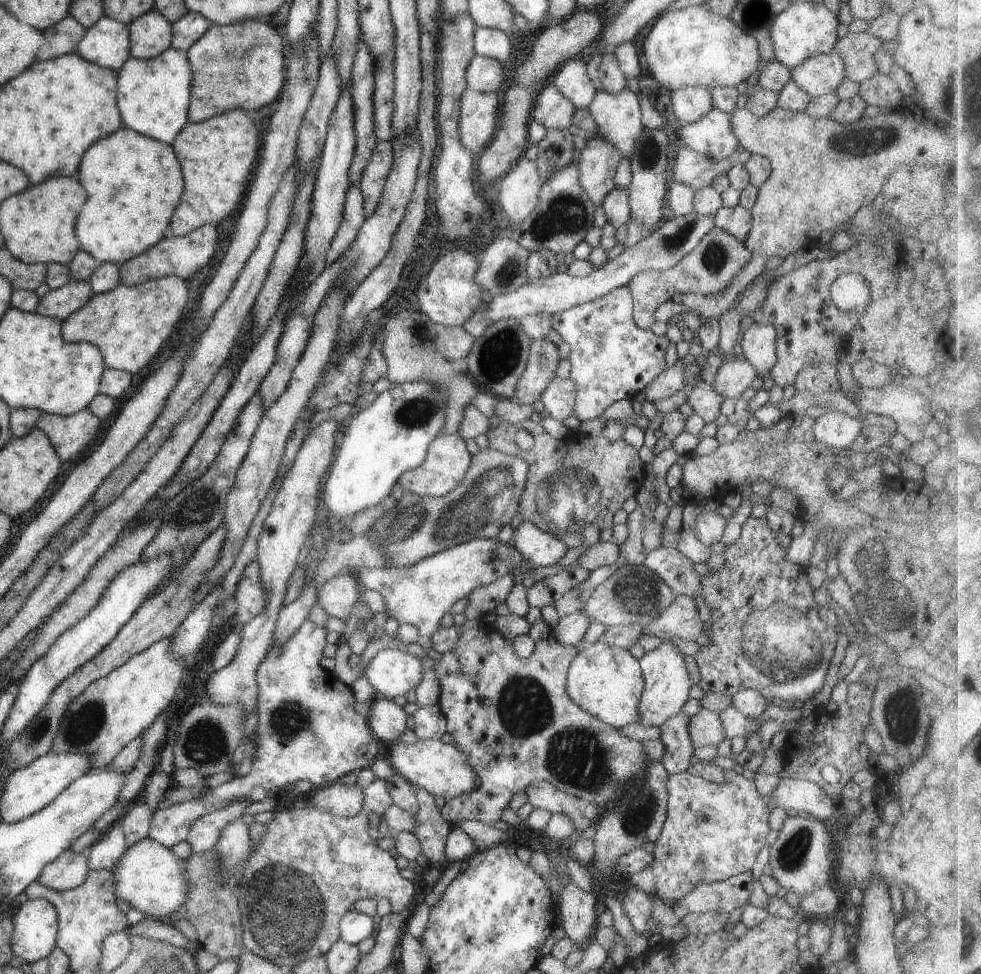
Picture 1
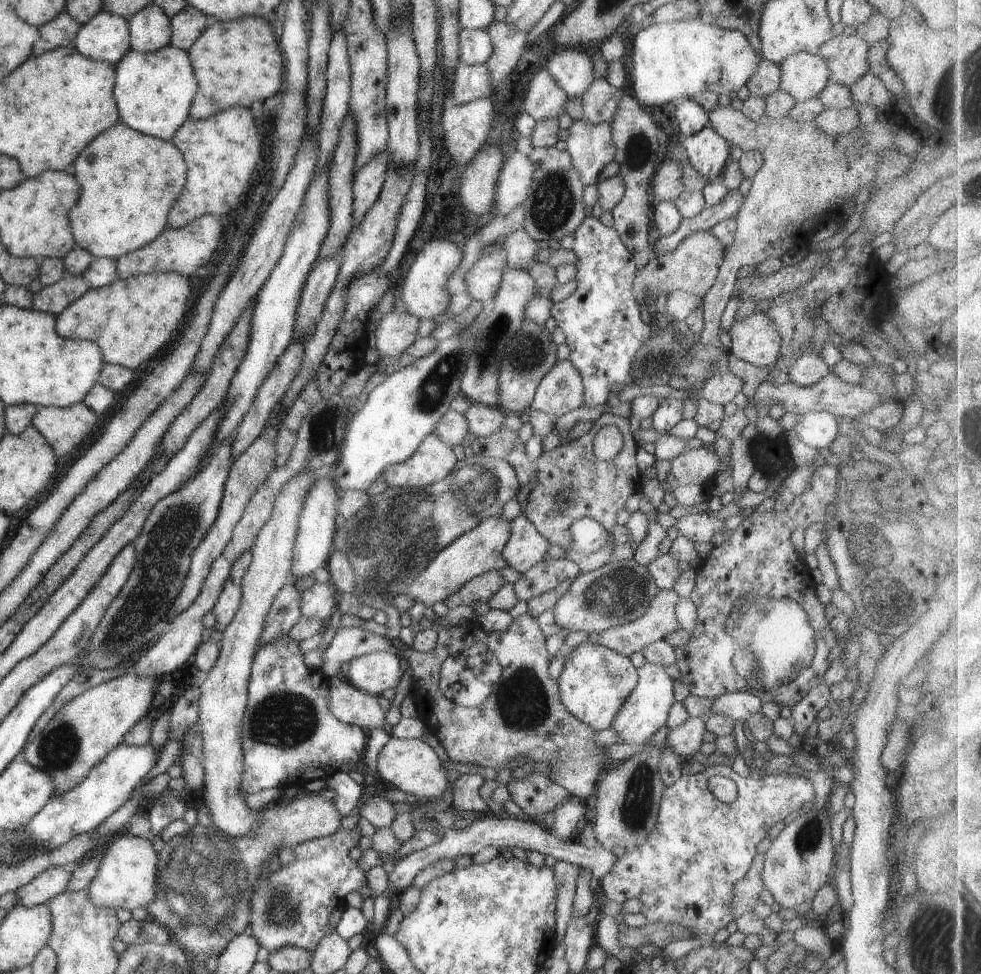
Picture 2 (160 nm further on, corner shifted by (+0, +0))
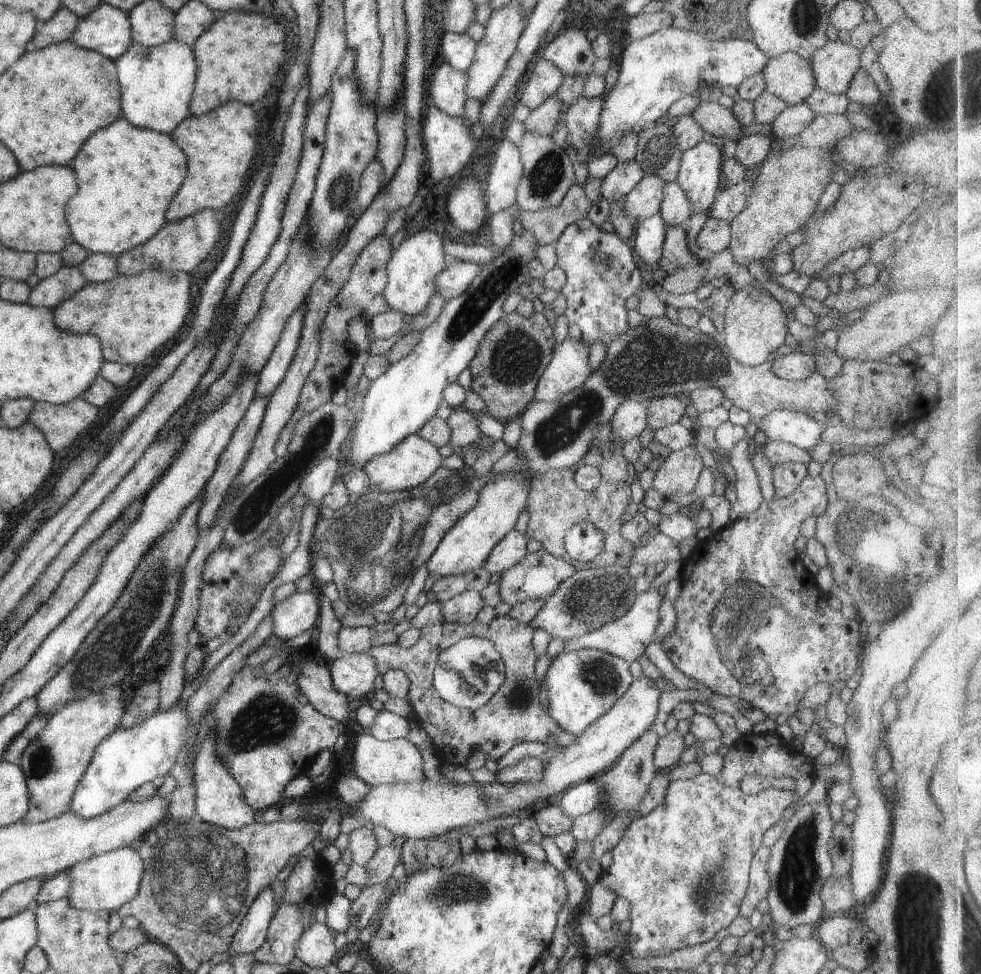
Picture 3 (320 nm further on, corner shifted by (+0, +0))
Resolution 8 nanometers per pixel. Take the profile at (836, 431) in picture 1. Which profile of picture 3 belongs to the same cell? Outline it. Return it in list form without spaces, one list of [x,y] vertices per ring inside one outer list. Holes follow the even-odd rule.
[[[776,409],[757,421],[767,441],[780,441],[809,451],[820,441],[824,426],[803,412]]]

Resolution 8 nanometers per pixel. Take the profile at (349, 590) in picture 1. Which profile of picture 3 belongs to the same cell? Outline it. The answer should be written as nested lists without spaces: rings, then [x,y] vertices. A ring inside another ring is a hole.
[[[316,591],[288,596],[284,601],[273,605],[271,620],[273,634],[281,641],[300,636],[309,628],[319,624],[320,606]]]

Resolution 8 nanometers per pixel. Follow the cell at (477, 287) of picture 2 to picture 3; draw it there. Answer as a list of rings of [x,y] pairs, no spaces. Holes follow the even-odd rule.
[[[449,260],[445,269],[435,278],[435,294],[441,296],[440,302],[450,300],[464,292],[480,269],[480,264],[471,261]]]

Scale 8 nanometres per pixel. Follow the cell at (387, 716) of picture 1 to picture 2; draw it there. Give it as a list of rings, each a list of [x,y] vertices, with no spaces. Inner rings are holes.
[[[341,675],[329,677],[327,703],[331,713],[344,724],[355,725],[366,732],[386,724],[386,710],[380,706],[377,696],[351,686]]]

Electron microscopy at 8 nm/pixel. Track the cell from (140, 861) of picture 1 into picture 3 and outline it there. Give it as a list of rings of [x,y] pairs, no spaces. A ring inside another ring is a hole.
[[[126,846],[76,863],[68,870],[71,876],[71,887],[66,896],[69,905],[81,911],[92,912],[112,912],[120,908],[140,892],[145,865],[146,861],[140,859],[136,846]]]

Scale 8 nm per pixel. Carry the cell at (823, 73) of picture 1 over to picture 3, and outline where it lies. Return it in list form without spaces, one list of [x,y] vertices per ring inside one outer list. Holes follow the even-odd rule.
[[[782,53],[780,56],[772,57],[762,69],[762,74],[766,83],[765,91],[782,99],[787,105],[804,103],[805,98],[816,87],[810,60],[796,53]]]

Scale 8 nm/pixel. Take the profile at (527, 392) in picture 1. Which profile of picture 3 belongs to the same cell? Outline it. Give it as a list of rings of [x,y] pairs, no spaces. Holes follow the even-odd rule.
[[[512,307],[505,312],[504,316],[486,332],[476,356],[469,364],[472,372],[471,389],[486,403],[486,413],[492,418],[506,422],[526,410],[526,407],[535,400],[538,379],[550,362],[555,343],[551,324],[543,312],[528,317],[519,314]]]

